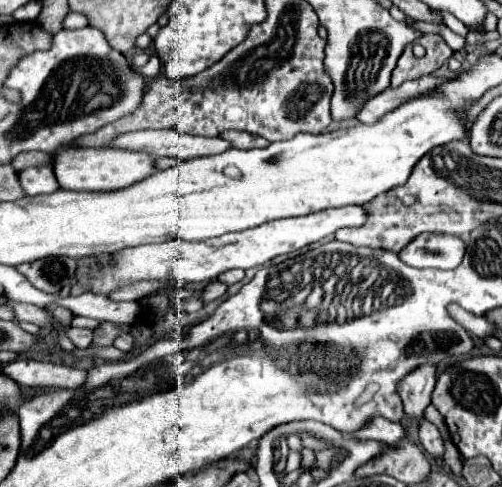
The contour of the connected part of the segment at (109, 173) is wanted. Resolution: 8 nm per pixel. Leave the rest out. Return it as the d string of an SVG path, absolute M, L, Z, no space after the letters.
M64 147L54 155L52 169L60 189L70 191L118 191L134 183L140 183L158 171L156 159L150 153L116 147L98 147L98 149Z

